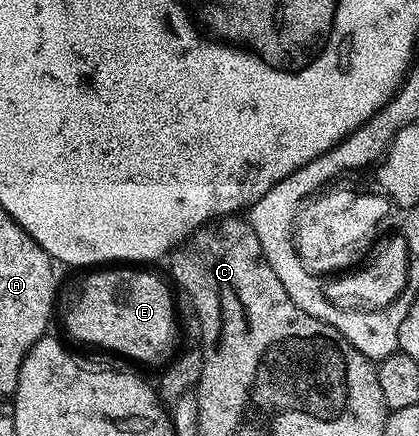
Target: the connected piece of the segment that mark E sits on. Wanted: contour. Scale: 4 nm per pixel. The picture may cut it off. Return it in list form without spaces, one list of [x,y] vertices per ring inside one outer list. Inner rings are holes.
[[[100,267],[89,272],[92,274],[81,283],[80,290],[64,317],[64,325],[68,328],[69,335],[84,345],[97,345],[100,349],[121,353],[122,356],[129,357],[132,361],[141,361],[144,365],[167,362],[173,352],[172,344],[176,341],[176,309],[172,306],[169,282],[164,282],[162,278],[155,277],[144,269],[147,268]]]

